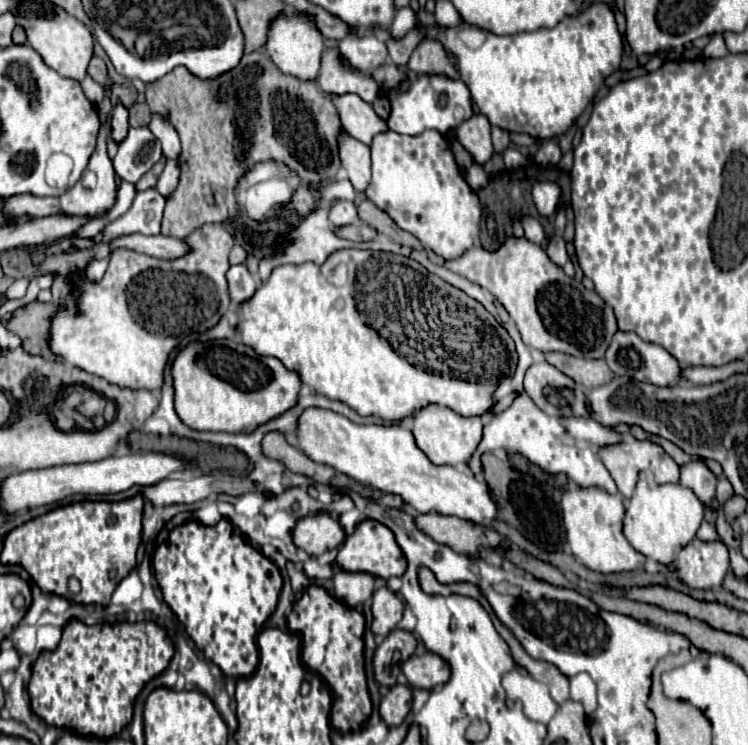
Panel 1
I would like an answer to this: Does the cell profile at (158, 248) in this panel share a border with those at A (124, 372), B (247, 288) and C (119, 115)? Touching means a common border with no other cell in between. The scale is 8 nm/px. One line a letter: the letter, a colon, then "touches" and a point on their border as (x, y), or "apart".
A: touches (153, 255)
B: apart
C: apart

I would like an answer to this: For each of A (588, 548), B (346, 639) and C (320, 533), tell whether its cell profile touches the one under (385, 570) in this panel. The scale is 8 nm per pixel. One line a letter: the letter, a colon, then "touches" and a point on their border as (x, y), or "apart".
A: apart
B: apart
C: touches (342, 543)

